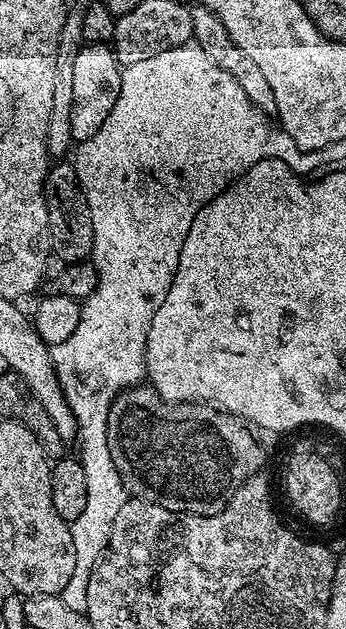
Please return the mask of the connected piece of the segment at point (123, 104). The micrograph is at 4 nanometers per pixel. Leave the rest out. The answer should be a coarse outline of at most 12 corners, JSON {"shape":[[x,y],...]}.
{"shape":[[190,43],[121,71],[76,146],[97,286],[53,363],[87,507],[84,613],[127,490],[111,403],[195,215],[296,144]]}

